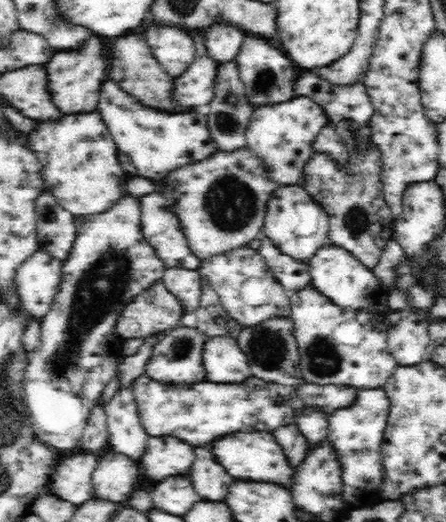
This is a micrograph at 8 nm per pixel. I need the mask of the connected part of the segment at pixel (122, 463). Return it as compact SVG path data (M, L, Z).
M104 448L92 473L92 482L96 488L94 499L126 503L136 489L133 485L140 481L142 471L139 460L111 448Z

